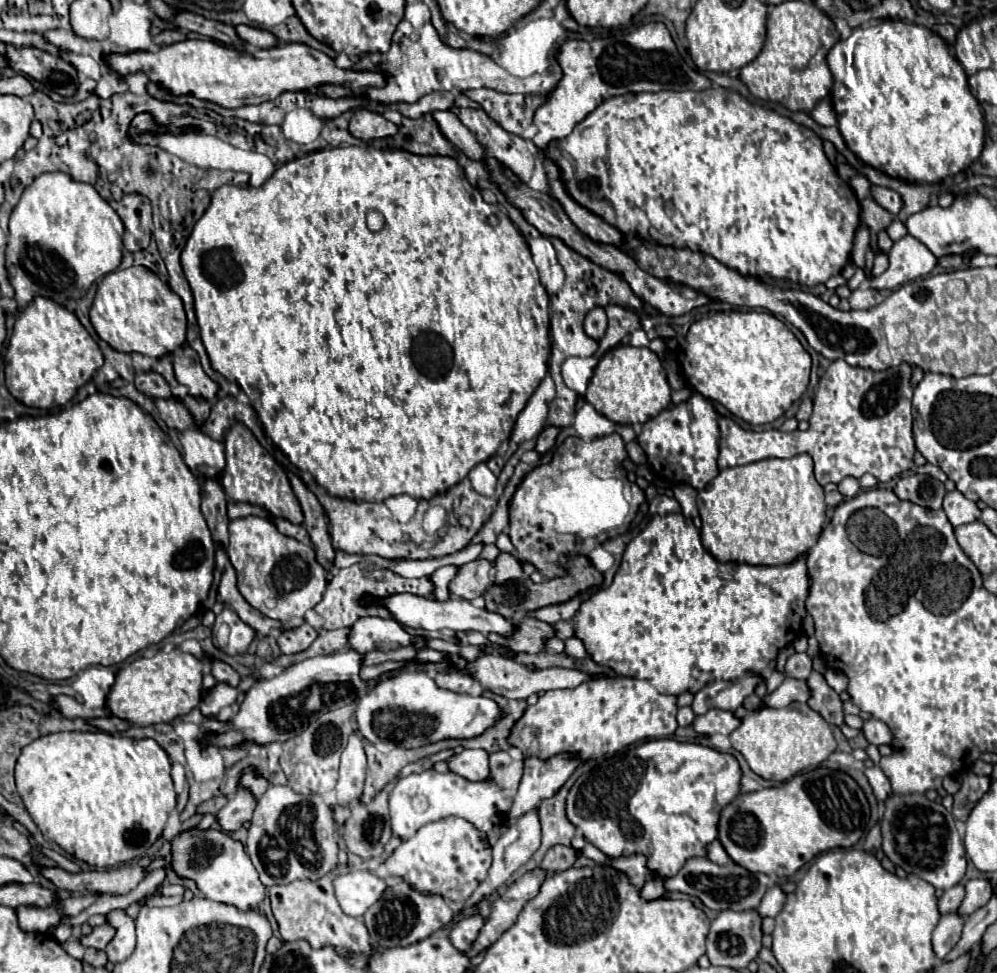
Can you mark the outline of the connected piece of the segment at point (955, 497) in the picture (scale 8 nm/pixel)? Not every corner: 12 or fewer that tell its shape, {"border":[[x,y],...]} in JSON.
{"border":[[957,489],[945,495],[943,511],[953,527],[981,515],[977,503]]}

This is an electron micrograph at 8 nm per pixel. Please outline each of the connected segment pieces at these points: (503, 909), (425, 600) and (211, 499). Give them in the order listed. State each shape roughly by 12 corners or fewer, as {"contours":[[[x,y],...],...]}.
{"contours":[[[527,871],[493,901],[491,917],[467,953],[491,947],[539,893],[549,873]],[[387,597],[395,621],[413,629],[503,637],[515,623],[465,599]],[[215,479],[201,487],[213,541],[227,549],[227,499]]]}

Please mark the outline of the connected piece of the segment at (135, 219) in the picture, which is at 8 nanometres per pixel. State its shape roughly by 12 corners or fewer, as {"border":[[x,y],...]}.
{"border":[[125,195],[117,213],[125,225],[124,247],[148,248],[153,229],[149,199]]}

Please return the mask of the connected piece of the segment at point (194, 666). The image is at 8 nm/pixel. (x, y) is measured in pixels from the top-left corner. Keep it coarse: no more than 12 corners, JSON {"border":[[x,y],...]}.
{"border":[[147,648],[121,667],[107,709],[171,723],[203,698],[203,661]]}

